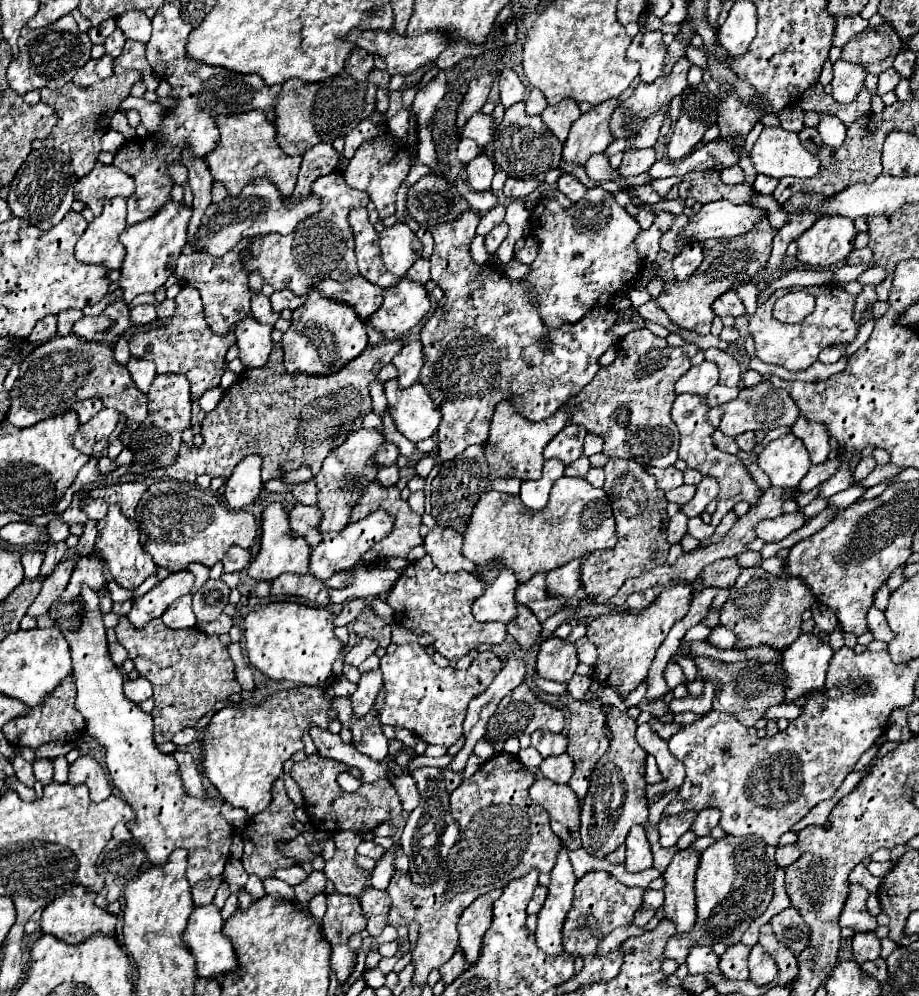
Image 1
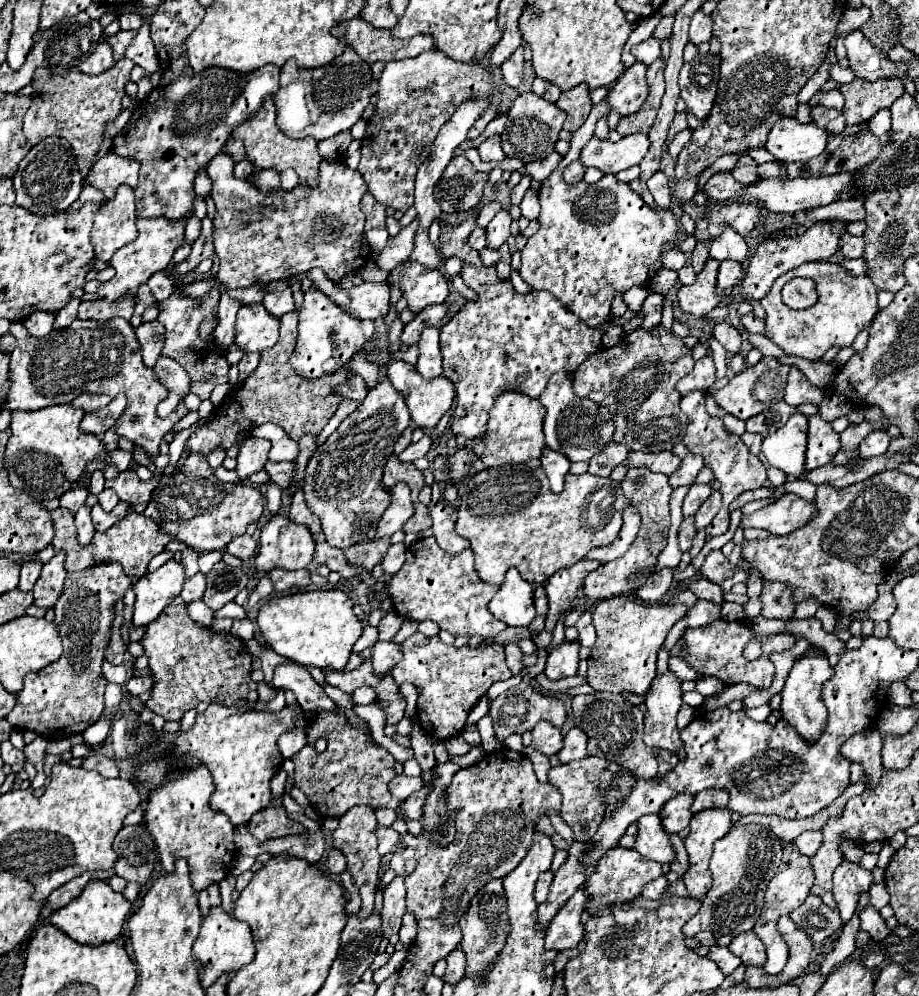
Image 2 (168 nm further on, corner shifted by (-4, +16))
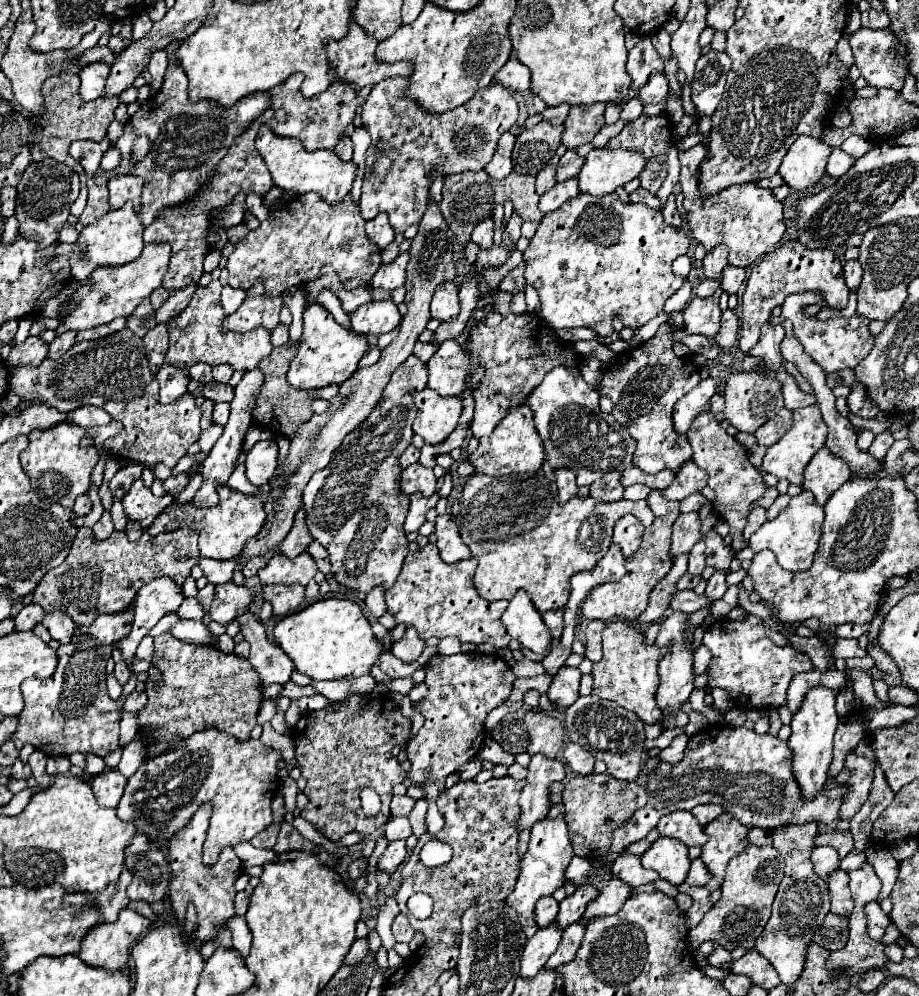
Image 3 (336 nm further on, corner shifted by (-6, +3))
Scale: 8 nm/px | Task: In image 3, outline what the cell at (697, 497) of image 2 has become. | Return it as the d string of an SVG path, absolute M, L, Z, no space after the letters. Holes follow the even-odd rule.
M681 513L673 523L673 541L671 553L677 557L681 553L689 553L691 547L701 539L701 521L699 513Z

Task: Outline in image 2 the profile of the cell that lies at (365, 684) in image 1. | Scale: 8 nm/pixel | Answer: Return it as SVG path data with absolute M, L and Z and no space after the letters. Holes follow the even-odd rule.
M377 642L373 648L373 672L375 676L389 676L391 668L401 660L399 656L399 644L395 642Z

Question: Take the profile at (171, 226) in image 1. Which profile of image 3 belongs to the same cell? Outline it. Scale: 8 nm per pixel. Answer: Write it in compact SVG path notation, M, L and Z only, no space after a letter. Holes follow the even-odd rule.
M151 243L143 247L143 253L135 261L123 267L97 267L91 273L91 291L73 307L73 311L57 317L59 327L55 329L55 333L61 335L65 331L85 331L97 325L105 325L115 317L129 317L143 299L147 299L157 287L161 287L161 279L165 275L169 259L169 245Z

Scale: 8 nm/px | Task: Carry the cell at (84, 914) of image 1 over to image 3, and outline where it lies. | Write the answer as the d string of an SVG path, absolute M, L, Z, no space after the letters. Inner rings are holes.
M123 909L115 923L101 923L89 931L81 943L79 957L91 967L119 971L127 965L135 941L147 933L149 927L149 919L131 909Z

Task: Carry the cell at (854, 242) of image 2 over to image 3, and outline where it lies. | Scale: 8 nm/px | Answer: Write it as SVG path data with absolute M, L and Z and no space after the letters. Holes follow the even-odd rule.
M847 261L847 263L843 265L843 275L845 275L845 281L847 281L849 291L857 293L859 285L861 285L861 275L863 275L861 263L859 263L859 261Z

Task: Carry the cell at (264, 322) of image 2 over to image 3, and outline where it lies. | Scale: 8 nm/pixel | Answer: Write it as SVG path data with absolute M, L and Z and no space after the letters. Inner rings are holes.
M211 281L207 287L197 287L189 307L181 311L169 325L169 353L167 361L175 367L189 369L195 363L207 363L207 365L219 365L227 363L233 369L239 371L251 371L255 369L269 353L273 351L271 345L271 333L267 329L253 329L247 333L235 333L223 329L224 310L221 307L221 283Z

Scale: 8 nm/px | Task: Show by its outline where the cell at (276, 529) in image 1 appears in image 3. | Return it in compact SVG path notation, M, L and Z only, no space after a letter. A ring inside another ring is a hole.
M301 553L295 559L289 559L285 555L275 555L265 569L261 569L257 575L261 579L261 585L307 585L317 573L317 565L309 553Z

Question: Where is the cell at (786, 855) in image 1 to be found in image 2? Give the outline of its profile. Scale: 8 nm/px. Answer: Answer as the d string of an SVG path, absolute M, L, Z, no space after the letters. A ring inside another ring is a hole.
M803 832L803 834L799 834L799 836L793 840L793 844L795 844L795 848L797 848L801 854L811 856L811 854L817 852L821 840L823 840L823 834L821 834L821 832Z

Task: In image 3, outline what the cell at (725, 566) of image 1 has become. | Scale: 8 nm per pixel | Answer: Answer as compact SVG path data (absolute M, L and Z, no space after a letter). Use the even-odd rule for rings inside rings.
M715 571L713 577L707 581L707 591L705 591L705 597L715 601L715 599L721 599L727 591L727 583L725 583L725 573L723 571Z

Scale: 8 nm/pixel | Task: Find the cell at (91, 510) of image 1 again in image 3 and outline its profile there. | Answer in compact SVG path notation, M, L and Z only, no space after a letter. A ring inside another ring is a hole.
M115 499L115 501L113 501L111 517L113 517L113 523L115 523L115 531L125 531L127 517L125 517L125 511L123 511L123 505L121 505L121 501L119 501L119 499Z

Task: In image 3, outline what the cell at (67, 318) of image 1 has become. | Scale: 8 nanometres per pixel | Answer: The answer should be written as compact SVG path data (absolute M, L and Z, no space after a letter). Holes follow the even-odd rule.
M63 333L61 337L55 337L55 341L49 345L49 359L61 359L75 343L77 333Z

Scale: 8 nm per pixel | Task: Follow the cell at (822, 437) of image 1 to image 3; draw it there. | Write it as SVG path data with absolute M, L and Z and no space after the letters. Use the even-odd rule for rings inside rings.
M823 447L821 453L817 453L805 469L803 489L811 491L815 495L817 505L823 507L827 499L849 479L851 473L845 461L837 461L837 457L829 457L829 449Z

